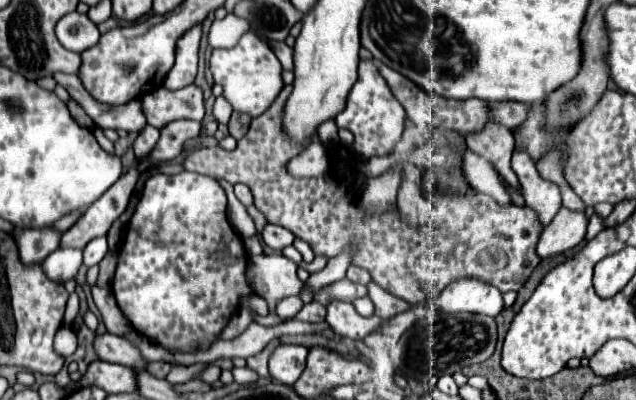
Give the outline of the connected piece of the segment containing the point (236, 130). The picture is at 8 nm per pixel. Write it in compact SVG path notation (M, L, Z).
M233 112L233 114L231 114L231 120L229 120L229 134L231 134L235 140L241 140L241 138L247 134L247 130L249 130L249 122L251 122L251 116Z

